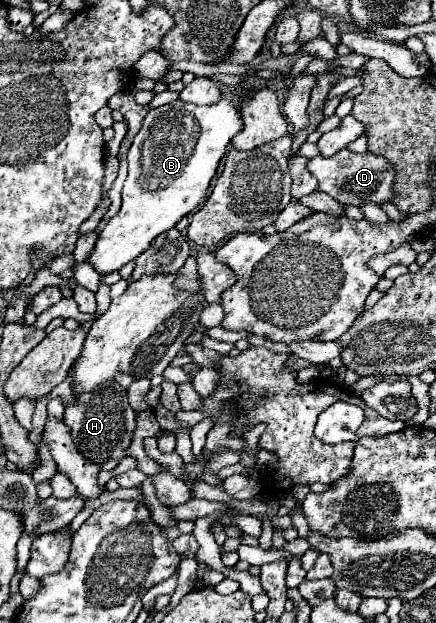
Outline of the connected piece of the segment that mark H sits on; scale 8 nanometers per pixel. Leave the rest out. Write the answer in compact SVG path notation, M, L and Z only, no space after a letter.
M112 382L102 392L78 396L78 404L66 408L64 424L68 424L78 452L94 464L104 464L110 458L122 460L126 456L126 450L132 444L132 432L136 428L136 412L128 410L126 392L116 382Z

